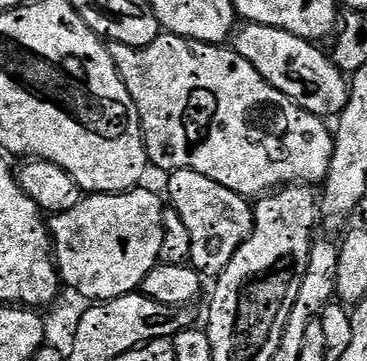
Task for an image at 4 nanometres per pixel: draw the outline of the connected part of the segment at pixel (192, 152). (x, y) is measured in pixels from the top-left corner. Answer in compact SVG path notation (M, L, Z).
M161 34L153 43L144 48L112 43L110 49L113 62L139 111L139 125L143 127L147 158L154 167L156 164L159 168L167 168L166 170L184 168L193 170L197 174L205 174L205 178L213 178L213 182L233 190L238 196L244 198L252 198L251 196L259 198L268 190L278 190L284 186L319 186L326 181L335 153L335 138L332 129L330 127L327 129L323 125L326 123L320 117L294 104L289 97L281 94L281 90L269 86L269 82L265 82L265 78L261 78L261 74L257 74L257 70L253 70L253 66L249 66L249 62L245 62L245 58L241 58L241 54L237 54L234 47L186 40L184 36Z

